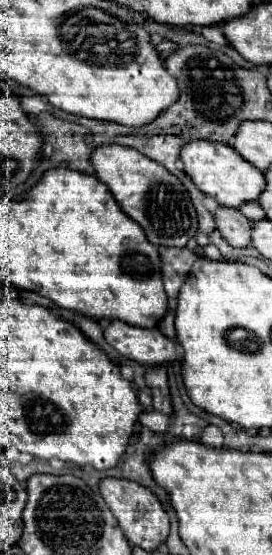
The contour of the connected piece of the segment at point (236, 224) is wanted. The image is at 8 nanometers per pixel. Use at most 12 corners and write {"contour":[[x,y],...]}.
{"contour":[[219,205],[215,225],[231,247],[249,245],[251,223],[239,209]]}

